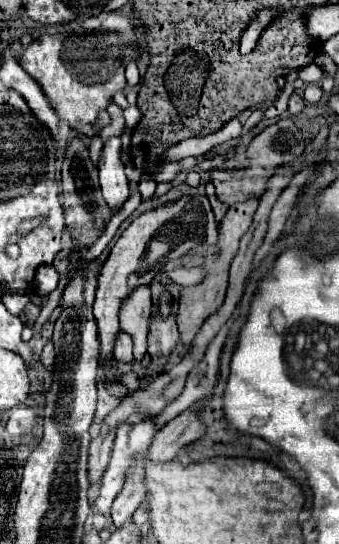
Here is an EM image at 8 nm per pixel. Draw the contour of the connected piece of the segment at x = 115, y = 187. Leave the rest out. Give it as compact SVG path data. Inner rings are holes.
M112 137L104 143L102 149L102 157L100 157L100 187L104 193L104 199L108 203L108 207L112 211L120 211L124 207L124 203L130 197L130 189L128 189L128 179L124 175L124 165L120 161L120 139Z

